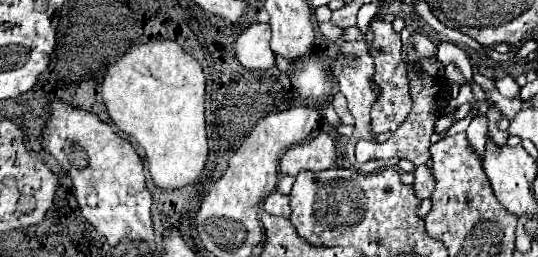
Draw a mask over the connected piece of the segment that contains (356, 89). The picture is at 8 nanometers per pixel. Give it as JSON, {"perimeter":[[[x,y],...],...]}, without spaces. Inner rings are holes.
{"perimeter":[[[344,42],[344,44],[340,46],[340,52],[356,58],[356,68],[342,66],[340,72],[338,72],[340,92],[346,96],[348,108],[350,108],[350,112],[352,112],[352,116],[356,118],[356,124],[354,124],[356,130],[354,130],[354,134],[352,134],[352,138],[348,140],[348,146],[346,146],[348,160],[350,160],[350,164],[352,164],[354,168],[358,168],[360,172],[366,172],[366,174],[368,174],[368,172],[376,172],[376,170],[380,170],[380,168],[394,168],[394,166],[398,166],[398,158],[392,158],[392,160],[378,160],[378,158],[374,158],[374,160],[368,160],[368,162],[364,162],[364,164],[360,164],[360,162],[354,158],[354,146],[356,146],[356,142],[358,142],[360,138],[364,138],[364,140],[376,140],[376,136],[374,136],[374,132],[372,132],[372,126],[370,126],[370,110],[372,110],[372,104],[376,102],[376,94],[374,94],[374,90],[370,88],[370,82],[372,82],[372,76],[374,76],[374,66],[372,66],[372,58],[368,56],[368,50],[366,50],[366,44],[364,44],[364,42]]]}

